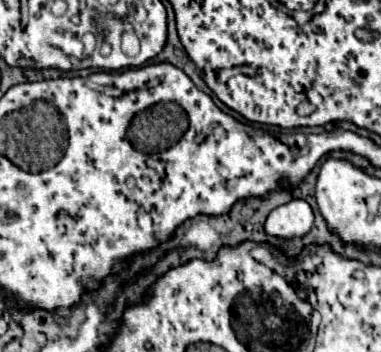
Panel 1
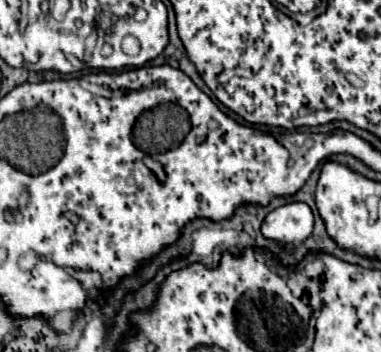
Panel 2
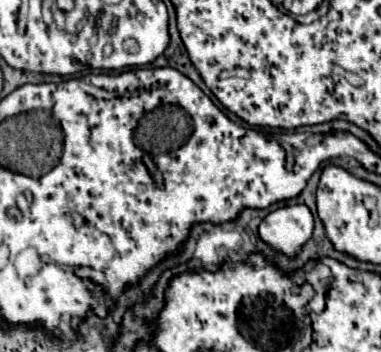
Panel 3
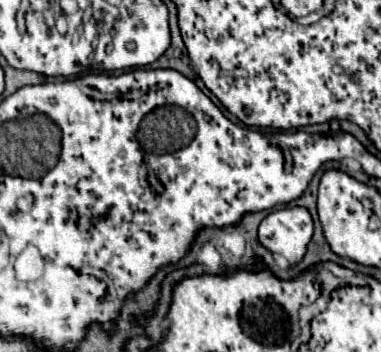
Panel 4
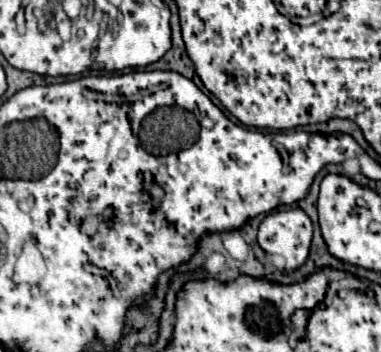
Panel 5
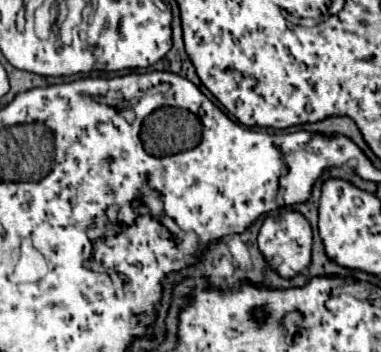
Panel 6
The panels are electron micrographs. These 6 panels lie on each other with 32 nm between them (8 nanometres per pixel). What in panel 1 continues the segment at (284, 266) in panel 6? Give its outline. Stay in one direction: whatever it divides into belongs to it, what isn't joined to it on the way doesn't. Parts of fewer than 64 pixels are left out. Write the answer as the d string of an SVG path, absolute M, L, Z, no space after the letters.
M290 200L288 204L270 212L266 232L282 238L300 238L312 228L312 222L314 214L310 204L306 200Z

